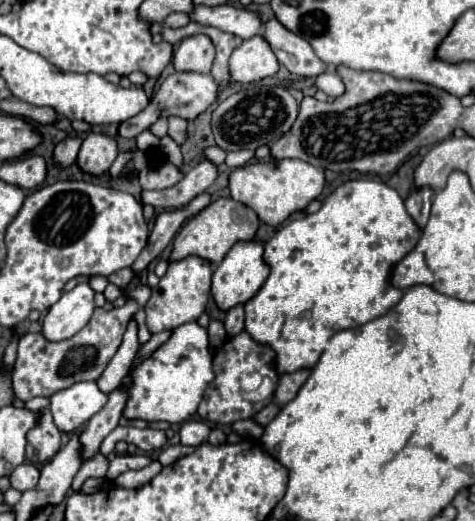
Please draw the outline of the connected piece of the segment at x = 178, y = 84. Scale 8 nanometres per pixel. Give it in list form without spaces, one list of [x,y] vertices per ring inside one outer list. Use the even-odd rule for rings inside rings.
[[[174,72],[170,74],[160,90],[156,92],[156,96],[150,100],[150,104],[146,106],[146,110],[142,110],[140,114],[136,114],[134,118],[126,120],[120,124],[118,128],[118,134],[124,136],[124,138],[136,138],[142,130],[150,128],[160,116],[180,116],[184,120],[192,120],[196,118],[198,114],[202,114],[216,98],[218,98],[220,90],[216,86],[216,82],[212,80],[210,74],[194,74],[194,72]]]

